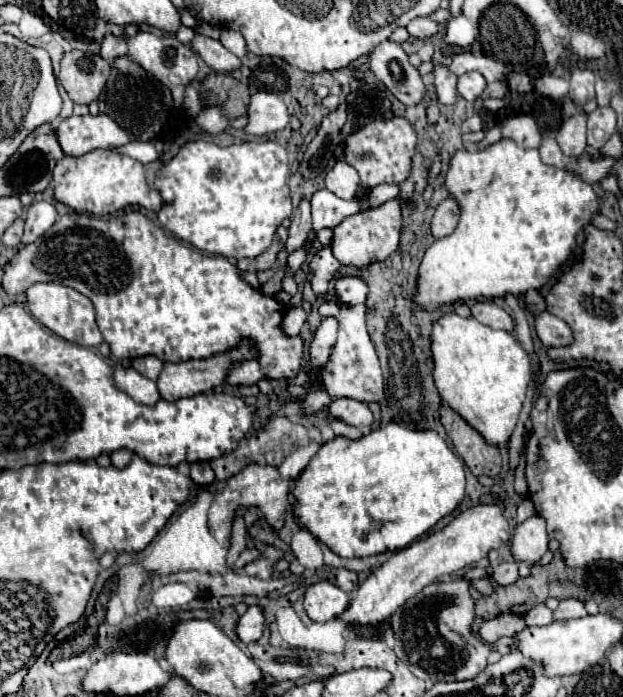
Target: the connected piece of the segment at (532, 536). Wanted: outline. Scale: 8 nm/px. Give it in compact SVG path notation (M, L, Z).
M531 516L515 528L511 538L511 554L515 560L533 566L547 552L547 542L545 520L541 516Z

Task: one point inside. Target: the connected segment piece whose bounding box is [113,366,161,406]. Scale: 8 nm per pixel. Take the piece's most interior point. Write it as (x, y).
(141, 389)

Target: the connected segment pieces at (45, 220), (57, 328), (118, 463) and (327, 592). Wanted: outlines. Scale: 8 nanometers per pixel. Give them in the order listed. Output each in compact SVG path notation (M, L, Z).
M33 202L27 210L25 218L25 234L23 244L35 242L39 236L43 236L59 218L55 206L51 202Z
M47 282L47 284L33 284L31 288L27 288L25 294L31 314L57 336L81 346L99 346L103 342L103 336L95 322L93 302L81 292L57 282Z
M117 450L117 452L113 452L111 454L111 464L115 466L115 468L125 468L129 462L131 462L131 452L129 450Z
M317 582L305 592L305 612L315 622L327 622L349 606L349 594L331 582Z

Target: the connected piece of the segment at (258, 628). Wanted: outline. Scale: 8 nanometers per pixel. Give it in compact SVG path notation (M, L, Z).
M249 606L237 624L237 636L243 644L257 642L265 630L265 612L261 606Z

